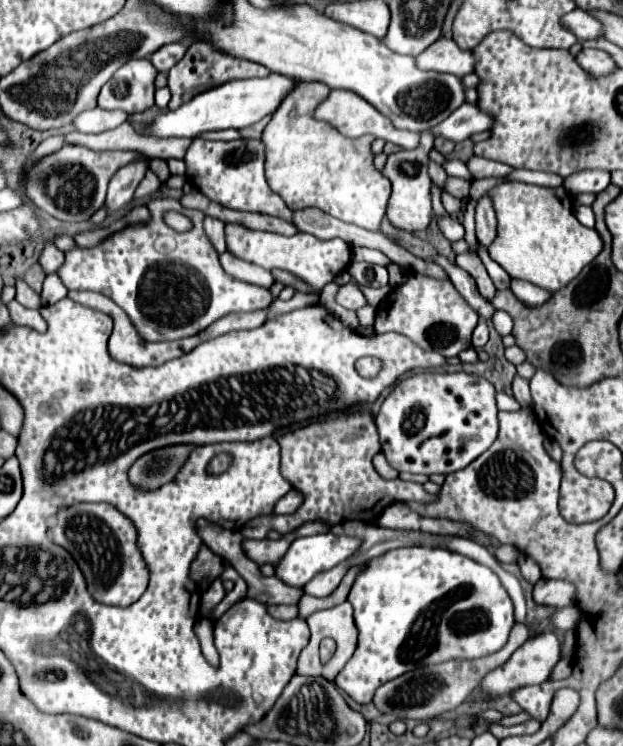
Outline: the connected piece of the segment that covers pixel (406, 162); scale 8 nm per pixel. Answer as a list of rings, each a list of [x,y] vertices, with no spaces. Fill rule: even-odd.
[[[430,131],[421,133],[421,145],[413,151],[401,149],[393,155],[389,155],[383,175],[391,181],[391,199],[387,207],[387,219],[393,227],[403,229],[403,231],[421,231],[427,229],[427,225],[433,219],[433,209],[431,209],[431,179],[427,175],[427,163],[429,163],[429,149],[434,147],[434,137]]]

